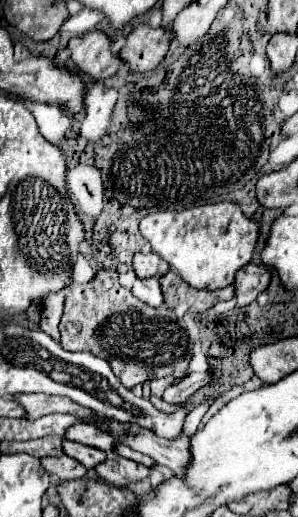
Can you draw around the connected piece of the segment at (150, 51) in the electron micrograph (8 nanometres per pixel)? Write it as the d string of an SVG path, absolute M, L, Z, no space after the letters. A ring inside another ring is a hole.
M138 25L126 37L124 47L120 49L120 57L136 73L150 71L166 57L172 37L174 35L170 29L164 29L164 27L152 29L148 25Z

